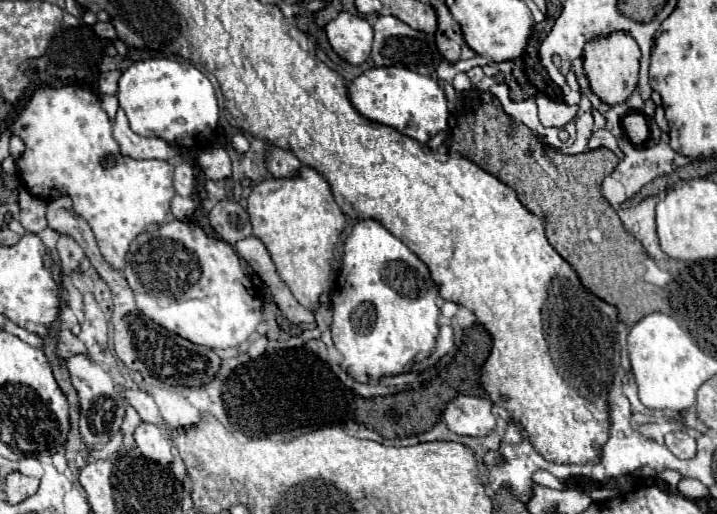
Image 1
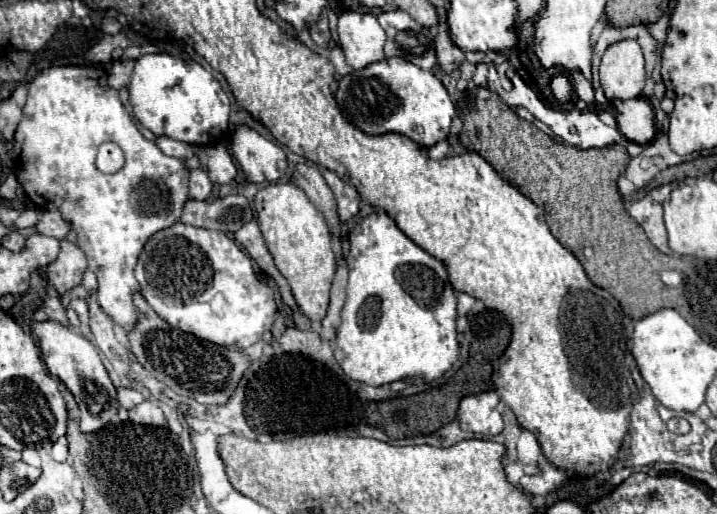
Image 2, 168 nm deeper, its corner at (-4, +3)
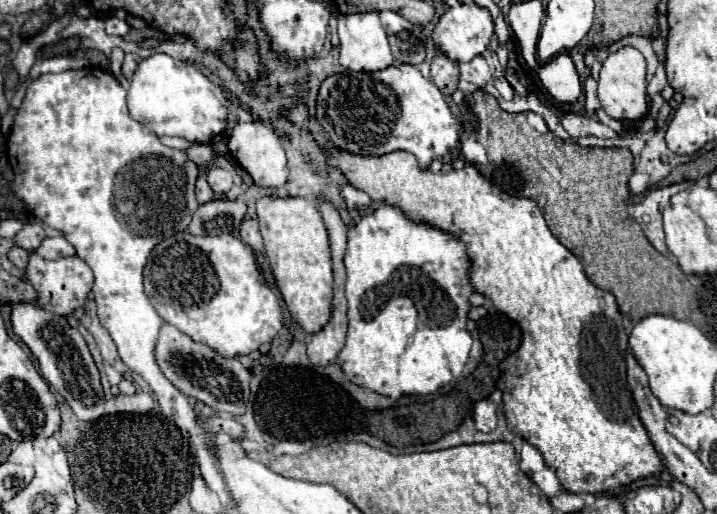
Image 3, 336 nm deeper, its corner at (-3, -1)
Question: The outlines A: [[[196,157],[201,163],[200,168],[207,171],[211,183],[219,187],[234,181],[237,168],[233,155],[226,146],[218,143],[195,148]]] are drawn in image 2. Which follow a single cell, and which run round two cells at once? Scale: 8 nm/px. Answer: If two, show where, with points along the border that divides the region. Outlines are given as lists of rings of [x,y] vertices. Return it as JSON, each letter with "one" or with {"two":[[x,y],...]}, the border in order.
{"A":"one"}

